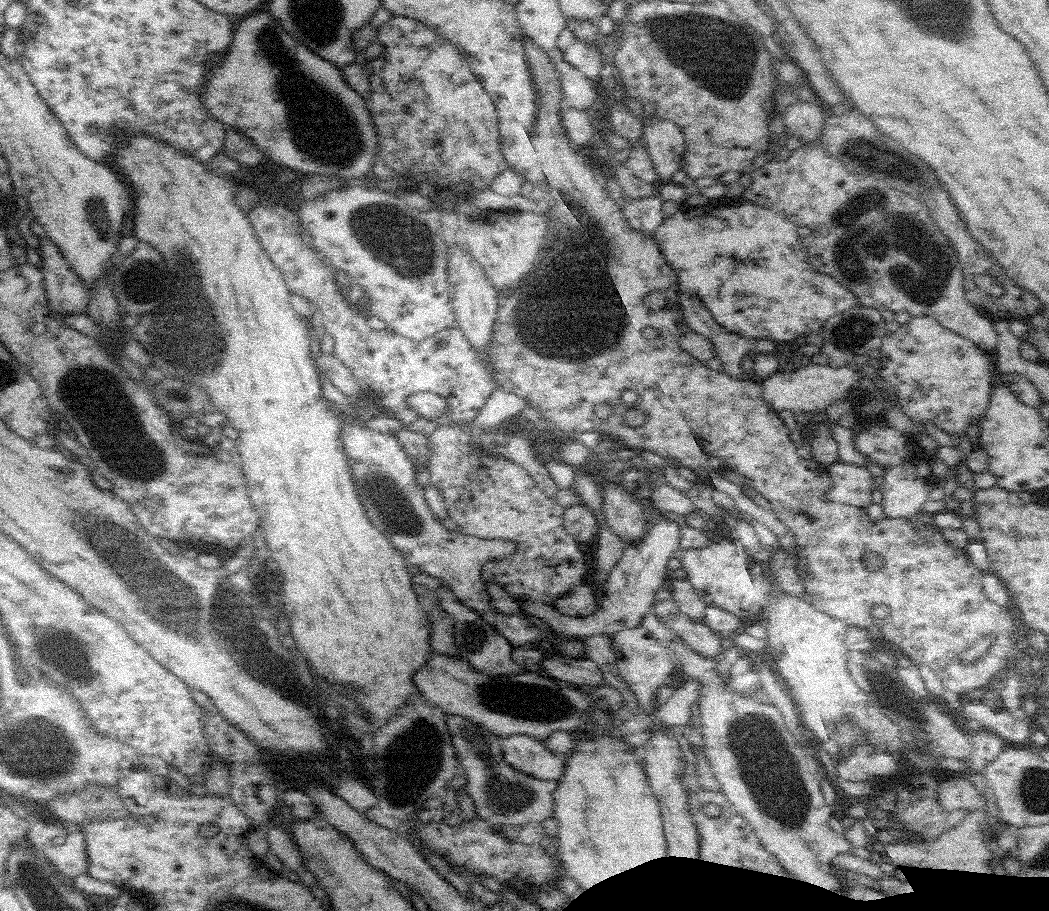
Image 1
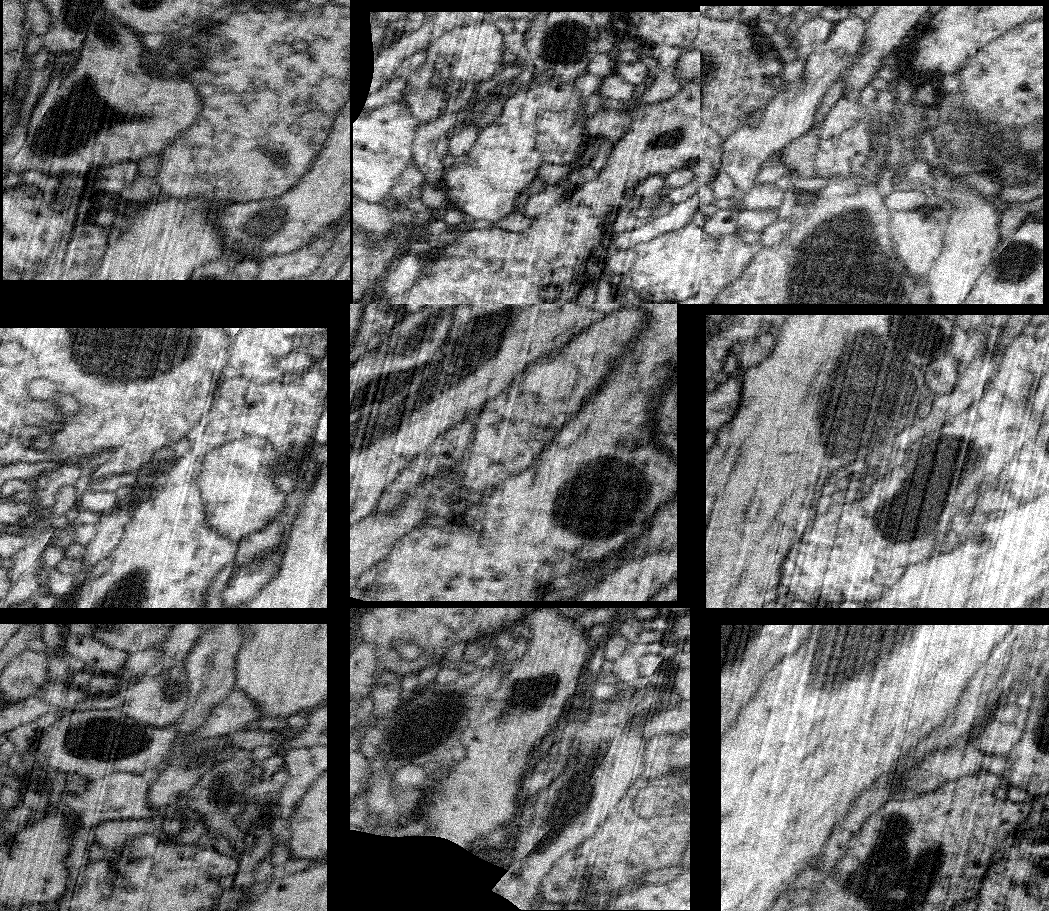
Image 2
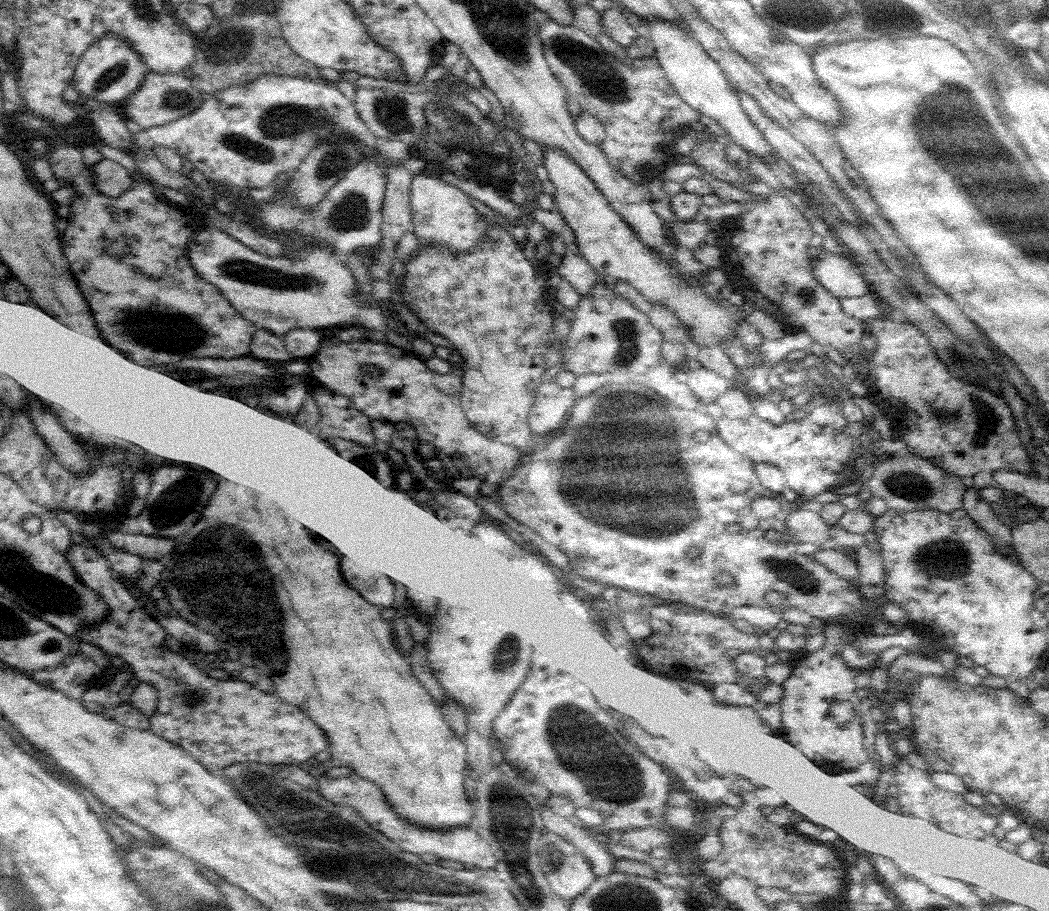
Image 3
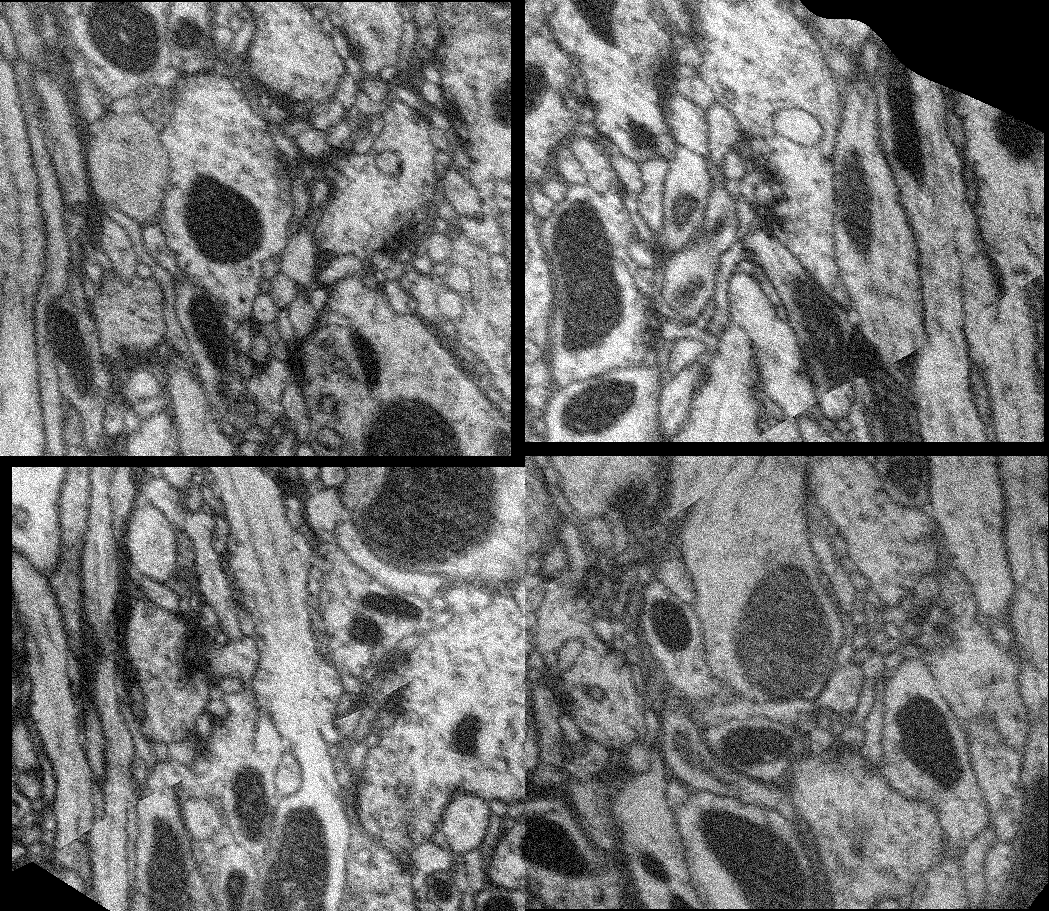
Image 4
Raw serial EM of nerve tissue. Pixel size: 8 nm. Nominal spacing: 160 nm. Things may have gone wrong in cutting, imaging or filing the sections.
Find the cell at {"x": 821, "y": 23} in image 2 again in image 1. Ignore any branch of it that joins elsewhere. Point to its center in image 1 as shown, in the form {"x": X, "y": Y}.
{"x": 577, "y": 6}

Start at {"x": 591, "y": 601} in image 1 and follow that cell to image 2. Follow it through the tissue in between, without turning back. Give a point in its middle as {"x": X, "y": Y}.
{"x": 96, "y": 657}

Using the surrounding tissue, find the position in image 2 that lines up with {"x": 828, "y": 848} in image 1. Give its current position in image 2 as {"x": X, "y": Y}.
{"x": 546, "y": 815}

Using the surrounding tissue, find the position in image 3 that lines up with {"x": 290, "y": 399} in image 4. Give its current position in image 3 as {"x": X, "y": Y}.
{"x": 774, "y": 463}

